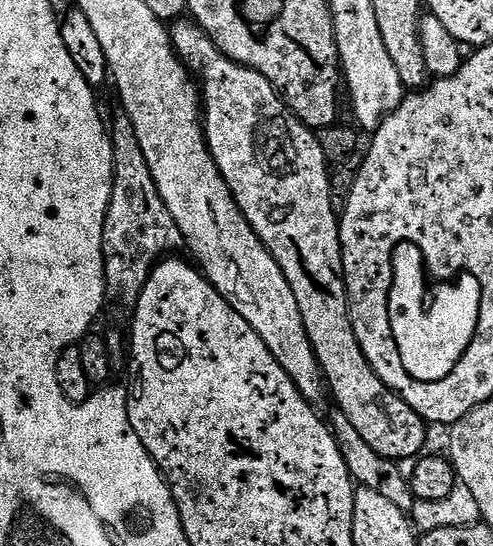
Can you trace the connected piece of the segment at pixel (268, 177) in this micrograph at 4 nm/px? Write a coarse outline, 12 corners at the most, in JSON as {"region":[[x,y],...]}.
{"region":[[183,17],[208,149],[296,297],[349,430],[421,456],[427,420],[352,329],[315,128]]}

